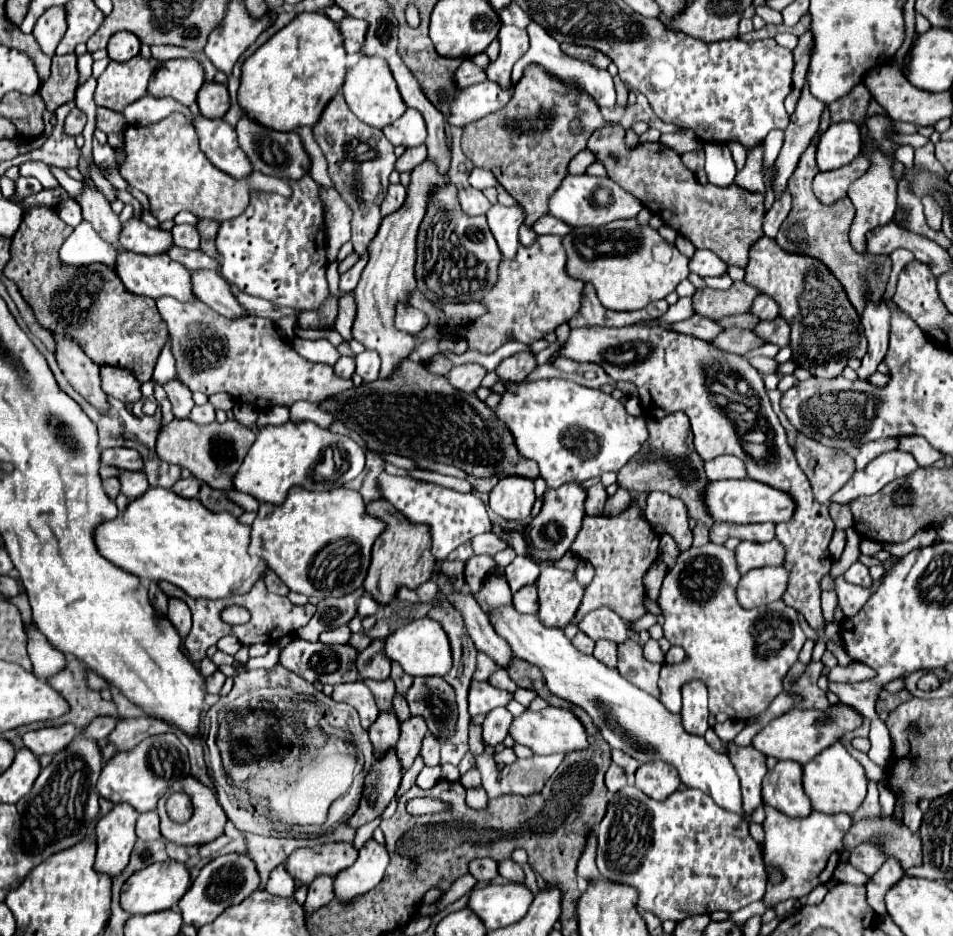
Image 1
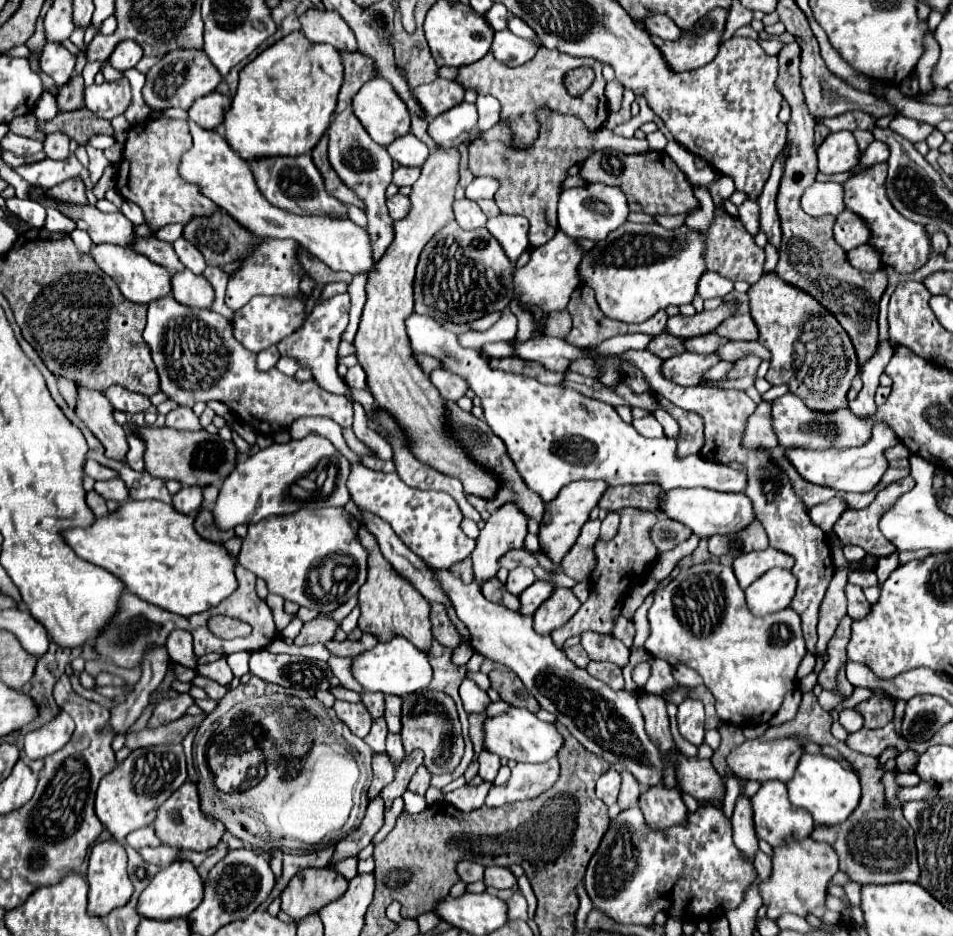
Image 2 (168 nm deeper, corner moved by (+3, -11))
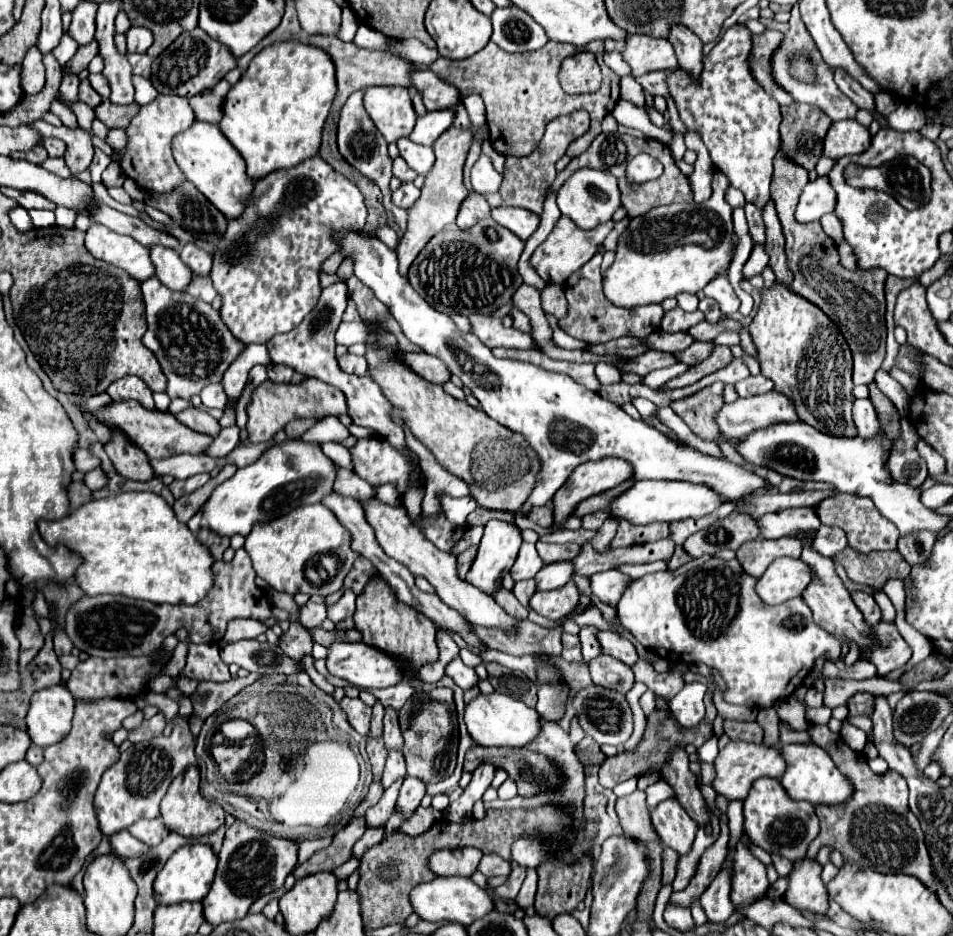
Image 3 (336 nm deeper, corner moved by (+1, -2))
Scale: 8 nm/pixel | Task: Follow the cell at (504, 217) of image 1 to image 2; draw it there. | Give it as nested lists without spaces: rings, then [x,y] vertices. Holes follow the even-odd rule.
[[[499,214],[499,216],[487,220],[487,230],[495,236],[495,240],[501,244],[505,256],[513,264],[517,262],[521,252],[529,248],[529,240],[527,240],[529,224],[523,216]]]

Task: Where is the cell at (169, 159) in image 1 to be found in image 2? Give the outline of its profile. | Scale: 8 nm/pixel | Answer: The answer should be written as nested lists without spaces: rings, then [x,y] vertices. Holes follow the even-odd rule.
[[[145,120],[143,124],[135,124],[129,130],[123,148],[123,160],[117,172],[117,190],[125,200],[135,202],[143,210],[145,222],[151,230],[159,230],[169,224],[185,226],[193,218],[211,216],[221,210],[213,200],[207,200],[207,196],[199,192],[199,186],[187,184],[179,176],[179,160],[189,148],[191,134],[185,120]]]

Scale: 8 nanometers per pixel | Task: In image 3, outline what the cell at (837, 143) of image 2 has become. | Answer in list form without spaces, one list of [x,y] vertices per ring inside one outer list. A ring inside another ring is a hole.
[[[855,119],[835,121],[825,137],[823,155],[831,159],[839,159],[843,155],[859,155],[869,147],[869,143],[871,135],[865,125],[857,123]]]

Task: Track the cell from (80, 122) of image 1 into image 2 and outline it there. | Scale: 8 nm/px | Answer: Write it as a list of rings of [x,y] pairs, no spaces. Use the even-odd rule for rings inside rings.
[[[55,132],[55,134],[51,134],[51,136],[47,136],[45,138],[45,154],[47,154],[47,158],[51,158],[51,160],[63,160],[63,158],[67,158],[69,156],[69,138],[67,136],[63,136],[63,132]]]

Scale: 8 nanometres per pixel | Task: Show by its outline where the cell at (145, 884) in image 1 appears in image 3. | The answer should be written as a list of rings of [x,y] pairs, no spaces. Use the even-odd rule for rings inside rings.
[[[197,843],[197,845],[185,845],[177,849],[171,859],[165,863],[161,873],[155,879],[155,899],[161,905],[173,905],[173,903],[183,903],[183,901],[201,901],[215,879],[217,871],[217,855],[211,845],[207,843]]]

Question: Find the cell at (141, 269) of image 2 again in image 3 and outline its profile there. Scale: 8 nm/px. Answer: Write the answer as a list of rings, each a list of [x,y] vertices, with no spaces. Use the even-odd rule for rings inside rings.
[[[91,225],[85,233],[85,249],[115,267],[125,269],[139,283],[155,275],[155,267],[149,259],[149,249],[133,241],[127,235],[109,231],[105,225]]]

